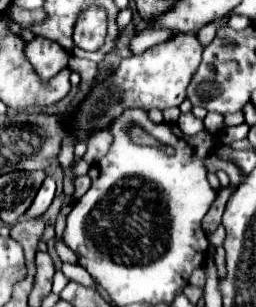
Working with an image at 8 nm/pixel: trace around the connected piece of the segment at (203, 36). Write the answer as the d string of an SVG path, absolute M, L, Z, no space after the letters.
M212 21L208 27L200 29L200 31L198 31L198 39L200 39L200 43L202 43L202 45L208 45L208 43L214 39L216 31L218 31L218 21Z

